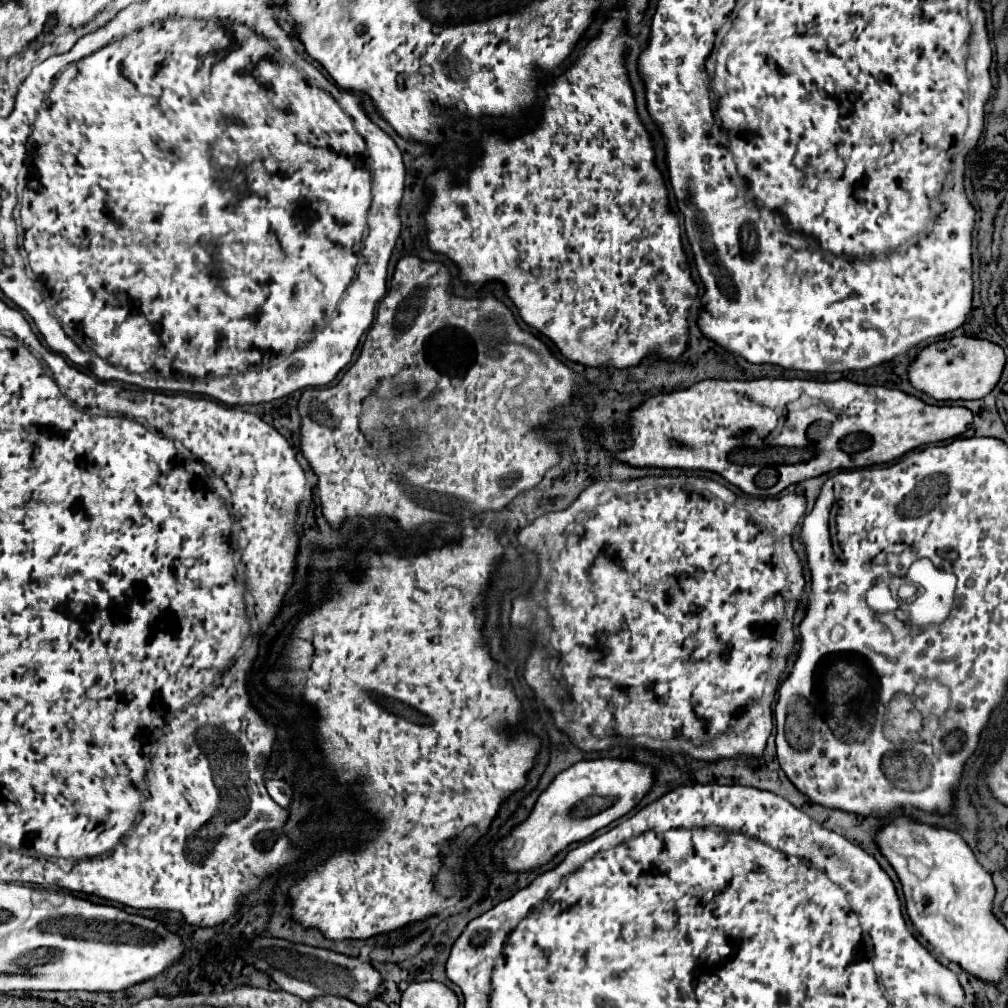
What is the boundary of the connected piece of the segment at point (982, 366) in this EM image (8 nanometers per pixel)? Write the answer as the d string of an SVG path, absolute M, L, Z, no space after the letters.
M955 334L951 338L941 338L925 346L907 366L909 382L919 392L927 394L937 402L955 400L979 400L987 396L1001 378L1005 366L1005 352L997 344L981 338L969 338Z

